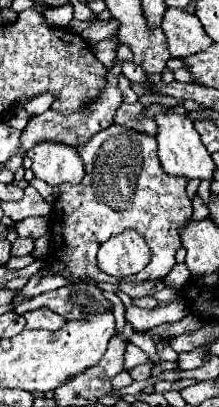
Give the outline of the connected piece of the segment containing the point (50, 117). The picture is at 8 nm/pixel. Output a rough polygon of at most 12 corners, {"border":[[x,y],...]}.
{"border":[[121,62],[87,112],[47,110],[21,134],[27,152],[43,140],[79,146],[111,126],[123,102]]}

